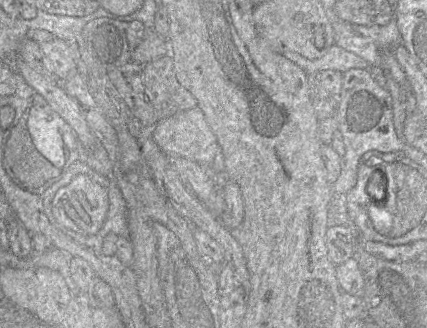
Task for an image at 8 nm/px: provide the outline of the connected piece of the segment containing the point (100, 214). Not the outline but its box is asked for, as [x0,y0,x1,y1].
[52,174,109,235]

